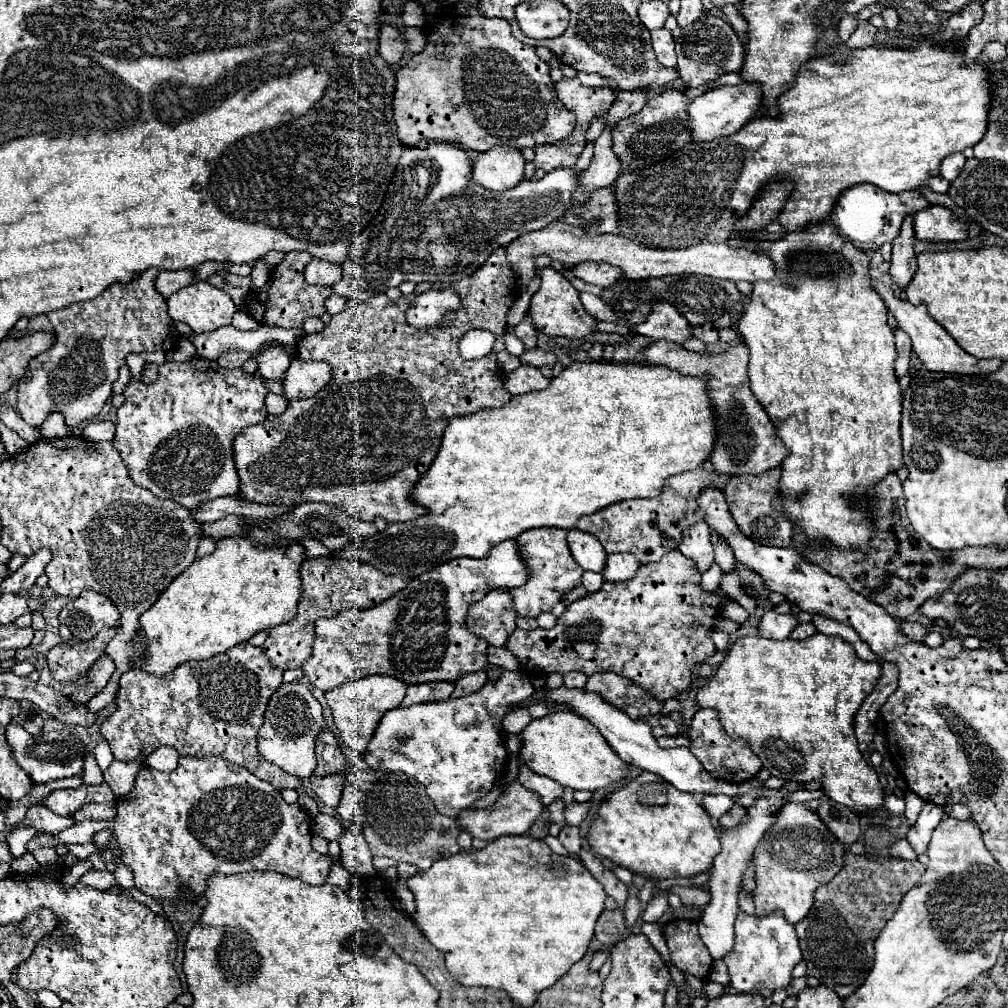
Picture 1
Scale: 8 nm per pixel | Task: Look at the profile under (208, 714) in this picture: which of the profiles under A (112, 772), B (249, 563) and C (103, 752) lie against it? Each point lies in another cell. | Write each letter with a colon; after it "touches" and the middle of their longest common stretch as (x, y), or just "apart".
A: touches (129, 761)
B: touches (187, 661)
C: touches (111, 748)

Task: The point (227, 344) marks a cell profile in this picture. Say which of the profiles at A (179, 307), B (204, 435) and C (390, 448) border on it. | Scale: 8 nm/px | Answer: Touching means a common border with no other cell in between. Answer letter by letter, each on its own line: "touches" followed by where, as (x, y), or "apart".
A: touches (211, 330)
B: touches (205, 358)
C: touches (299, 339)

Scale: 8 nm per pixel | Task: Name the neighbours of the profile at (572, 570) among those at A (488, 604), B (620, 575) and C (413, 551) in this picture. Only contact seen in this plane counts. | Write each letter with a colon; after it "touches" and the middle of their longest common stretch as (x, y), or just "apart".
A: touches (513, 603)
B: apart
C: touches (540, 527)

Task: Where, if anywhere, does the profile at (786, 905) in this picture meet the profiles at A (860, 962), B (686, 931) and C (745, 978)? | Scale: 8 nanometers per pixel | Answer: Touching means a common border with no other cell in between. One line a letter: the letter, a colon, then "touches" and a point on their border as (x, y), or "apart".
A: touches (822, 885)
B: apart
C: touches (777, 910)

